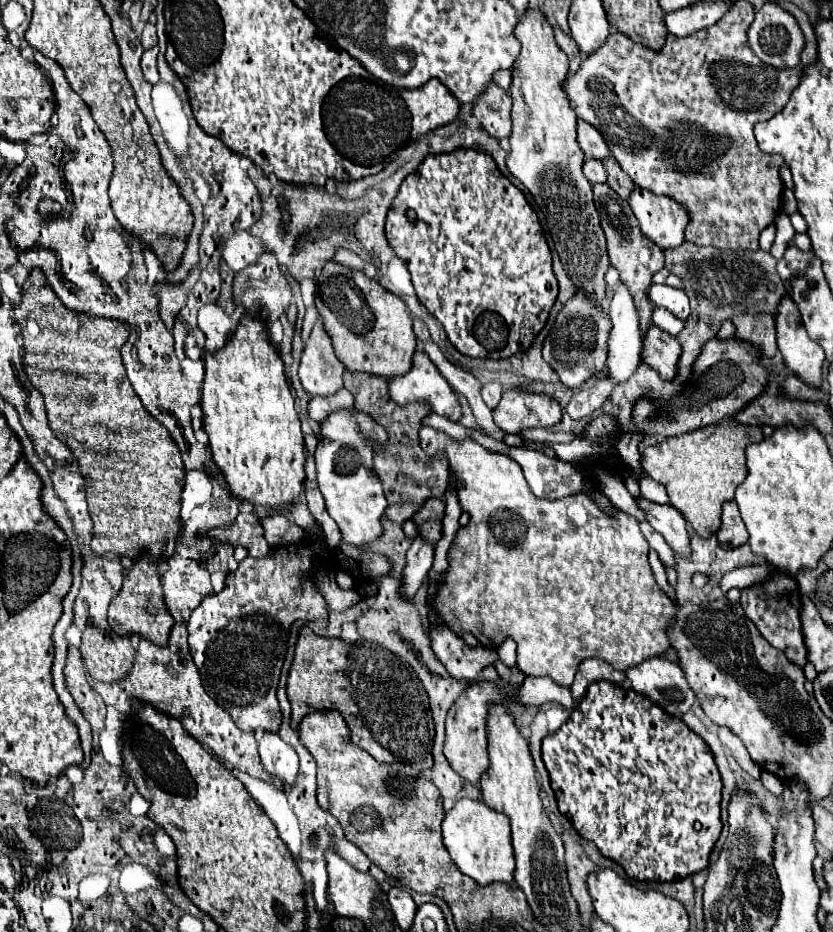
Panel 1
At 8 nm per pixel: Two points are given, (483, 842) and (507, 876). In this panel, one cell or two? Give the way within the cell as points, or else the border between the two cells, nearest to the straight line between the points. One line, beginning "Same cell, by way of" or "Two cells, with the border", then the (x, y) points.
Same cell, by way of (485, 870)

